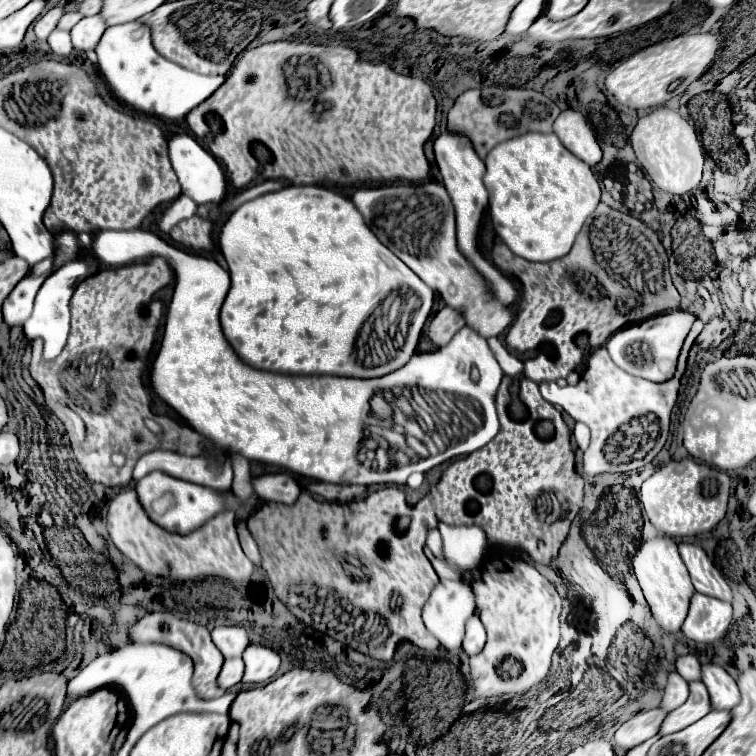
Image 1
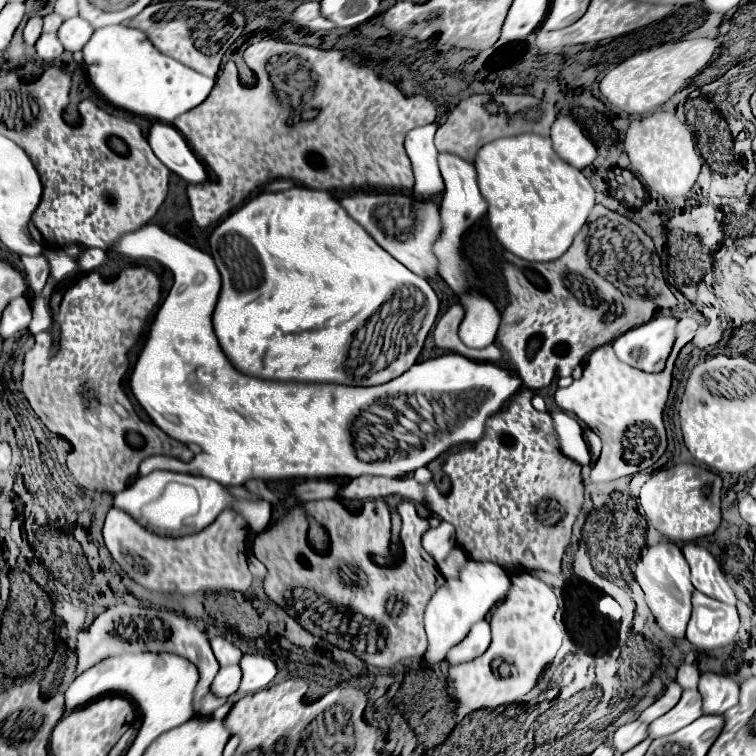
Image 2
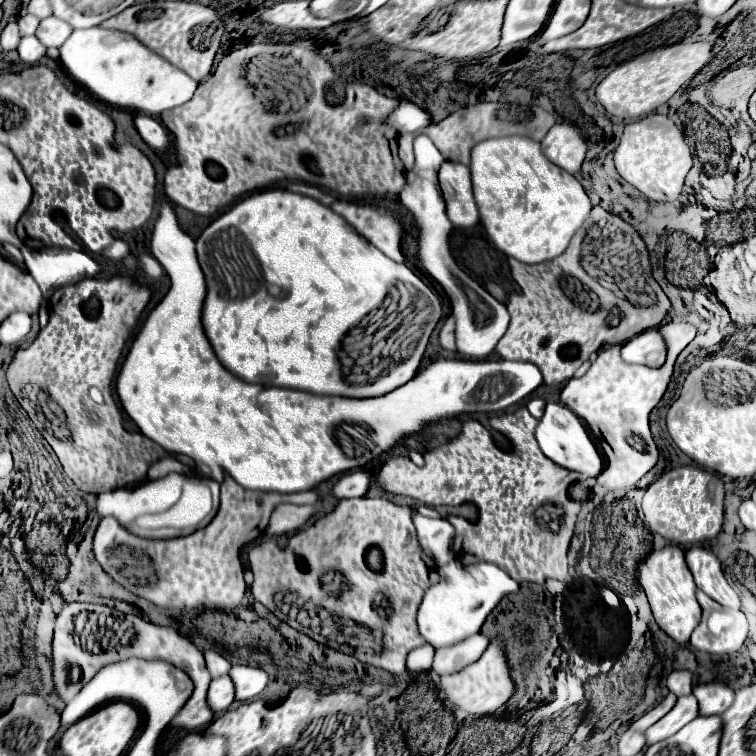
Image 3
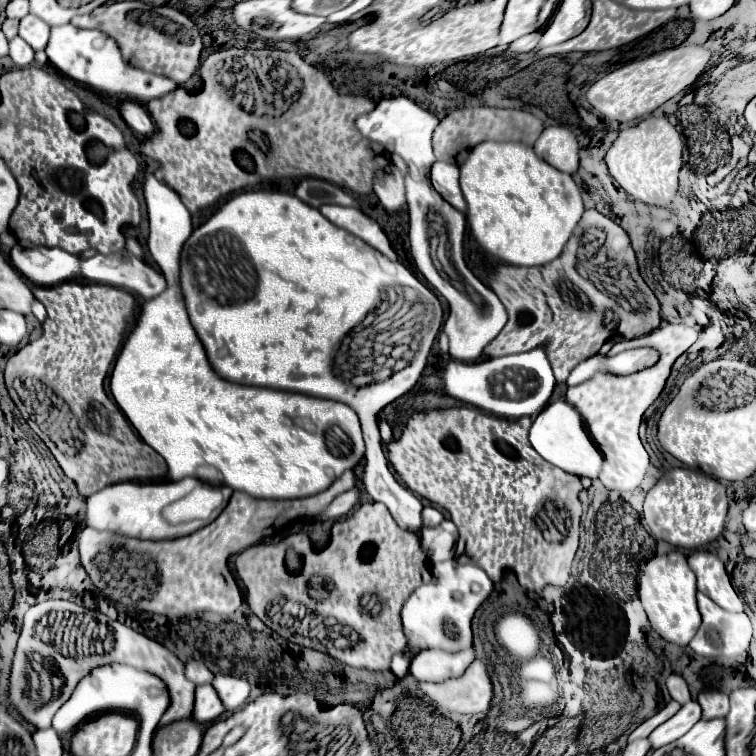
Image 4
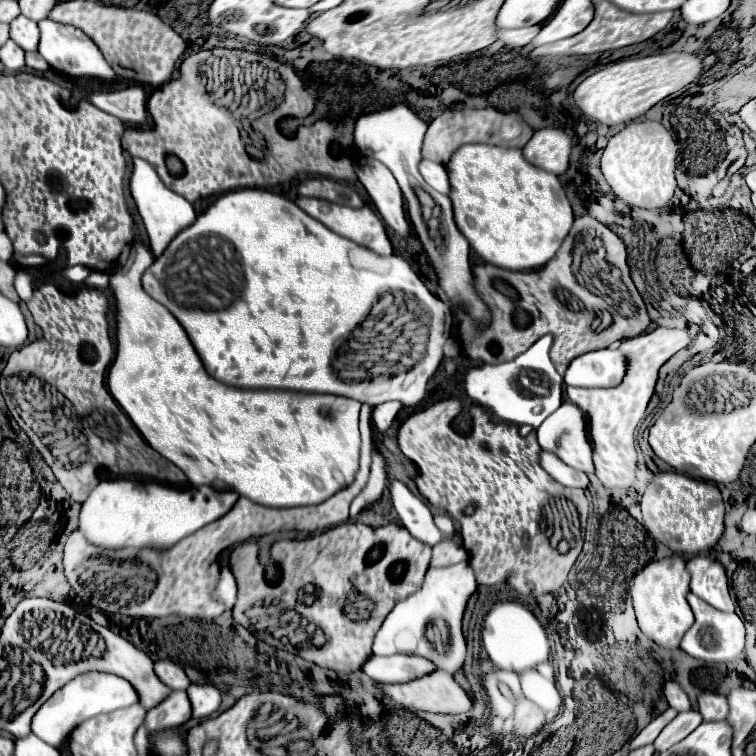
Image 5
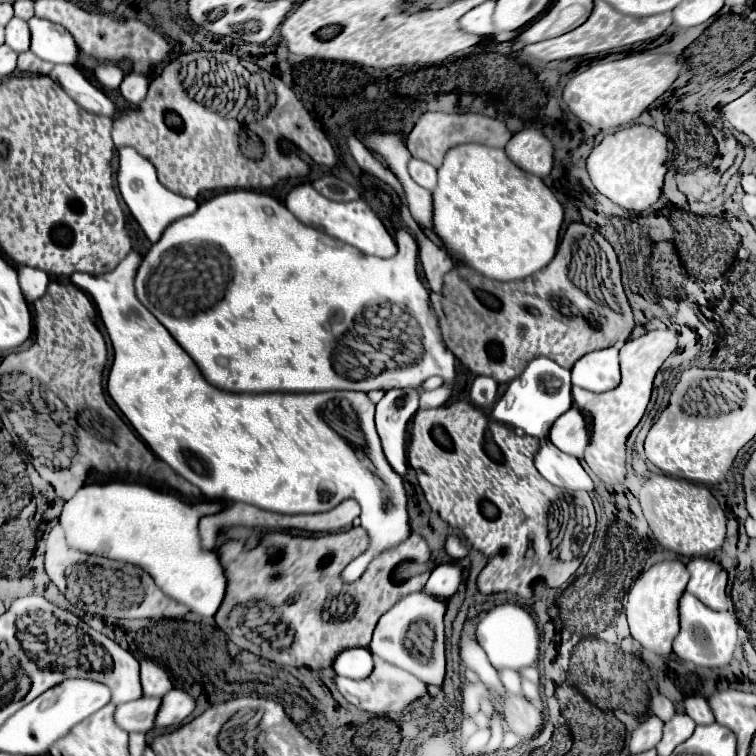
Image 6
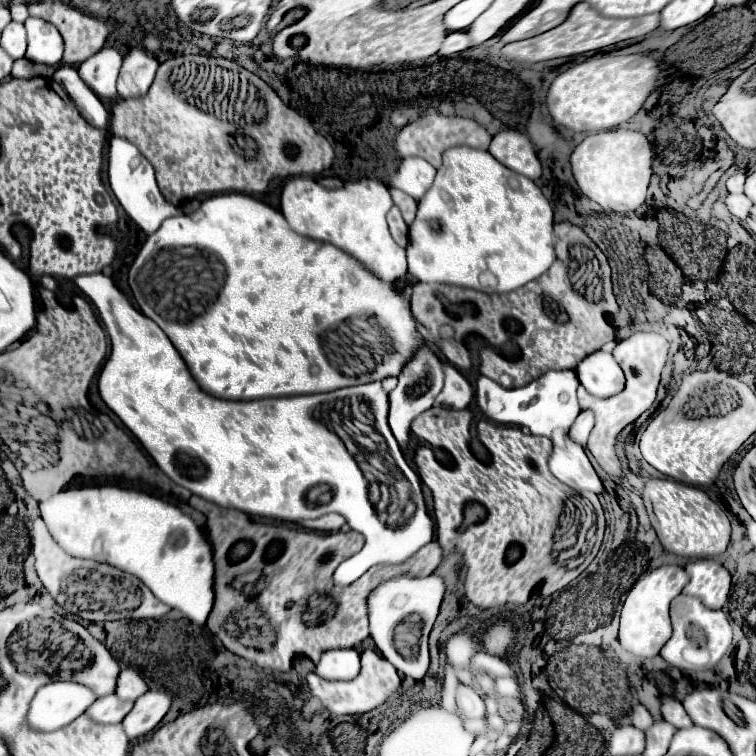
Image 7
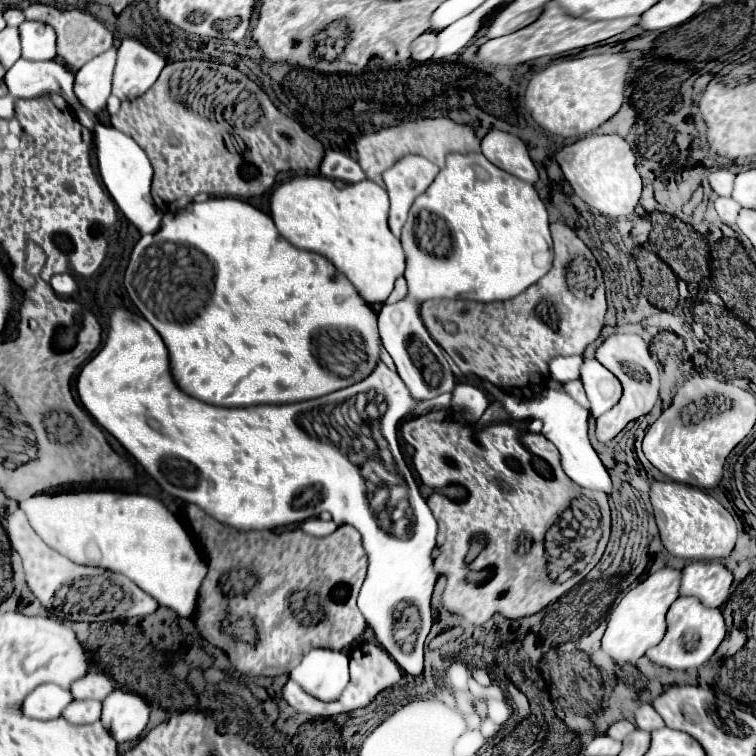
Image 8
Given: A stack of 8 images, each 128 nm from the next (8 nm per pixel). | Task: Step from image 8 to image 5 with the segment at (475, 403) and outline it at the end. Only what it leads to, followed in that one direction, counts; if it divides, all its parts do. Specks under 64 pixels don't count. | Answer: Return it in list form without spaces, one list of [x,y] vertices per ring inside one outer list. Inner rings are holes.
[[[244,188],[244,190],[226,192],[224,196],[220,196],[202,216],[196,218],[196,222],[192,226],[182,230],[170,242],[170,246],[166,248],[166,252],[160,258],[154,260],[154,264],[142,276],[142,288],[154,300],[164,304],[178,318],[178,322],[188,332],[196,352],[200,354],[200,358],[202,358],[202,362],[212,378],[216,378],[224,384],[230,384],[230,386],[238,386],[238,388],[276,388],[276,390],[336,394],[336,396],[346,396],[346,398],[358,400],[360,404],[368,404],[372,408],[376,408],[378,404],[390,402],[390,400],[398,400],[406,406],[408,404],[416,406],[424,400],[426,390],[428,390],[428,380],[434,376],[434,372],[438,370],[438,366],[442,362],[442,356],[444,356],[442,346],[444,346],[444,340],[450,336],[450,326],[452,326],[450,308],[426,288],[426,284],[416,276],[416,272],[412,270],[412,266],[406,258],[402,258],[402,256],[376,256],[374,252],[368,252],[366,248],[358,248],[352,240],[338,236],[336,232],[332,232],[330,228],[320,224],[320,220],[304,214],[304,210],[296,202],[292,202],[284,196],[278,196],[274,192],[260,190],[260,188]],[[234,250],[238,252],[240,260],[234,260]],[[402,284],[404,284],[404,294],[410,294],[422,302],[422,308],[424,308],[422,316],[420,316],[422,320],[414,320],[412,328],[402,328],[402,332],[398,332],[398,338],[394,338],[390,344],[374,344],[374,340],[372,342],[348,340],[352,336],[352,330],[360,322],[366,320],[372,306],[378,302],[378,298],[386,292],[400,290]]]

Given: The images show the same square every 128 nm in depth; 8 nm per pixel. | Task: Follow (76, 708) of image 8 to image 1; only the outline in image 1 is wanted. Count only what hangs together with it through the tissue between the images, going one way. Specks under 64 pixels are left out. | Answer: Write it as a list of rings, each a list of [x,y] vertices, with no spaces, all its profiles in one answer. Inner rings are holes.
[[[228,658],[228,660],[224,660],[222,672],[218,676],[218,686],[222,690],[228,690],[228,688],[232,688],[234,684],[238,684],[242,680],[242,674],[244,674],[242,658]]]

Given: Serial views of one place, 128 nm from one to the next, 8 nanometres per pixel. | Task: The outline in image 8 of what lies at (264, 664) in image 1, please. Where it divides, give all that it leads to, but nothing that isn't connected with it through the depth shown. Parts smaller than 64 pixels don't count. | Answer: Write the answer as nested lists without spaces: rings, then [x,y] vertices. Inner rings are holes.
[[[114,692],[102,702],[102,722],[118,742],[138,738],[150,722],[150,702],[134,692]]]

